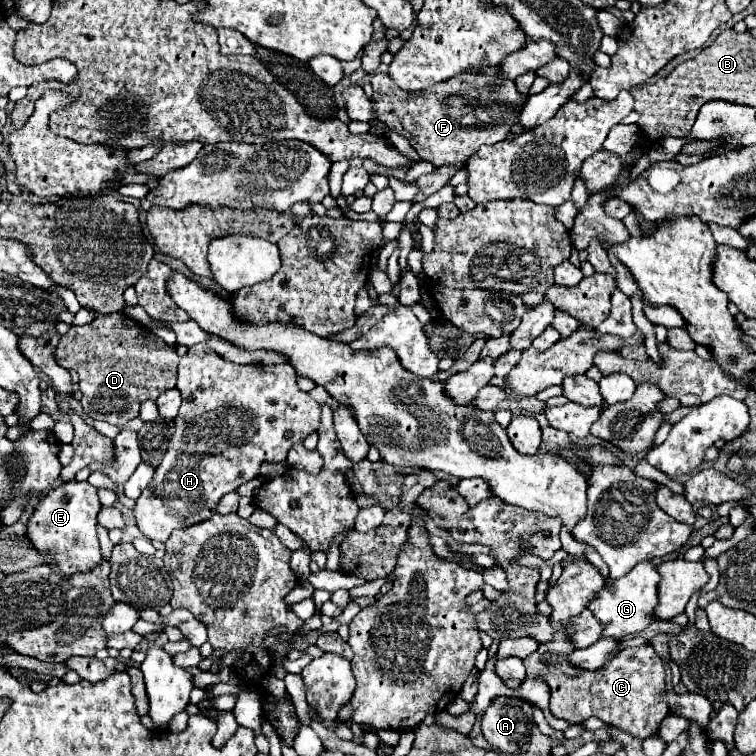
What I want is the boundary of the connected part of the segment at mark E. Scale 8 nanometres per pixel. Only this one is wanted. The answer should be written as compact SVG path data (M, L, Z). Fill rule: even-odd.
M67 482L53 490L49 490L47 496L41 498L37 504L37 510L29 518L27 524L27 536L29 540L45 552L51 552L55 558L53 570L71 576L73 572L85 572L99 564L101 550L97 540L97 514L101 510L101 502L97 496L97 488L89 482Z

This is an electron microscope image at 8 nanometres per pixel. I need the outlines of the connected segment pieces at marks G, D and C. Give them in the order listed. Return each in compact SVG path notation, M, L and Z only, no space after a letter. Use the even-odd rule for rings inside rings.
M643 560L631 572L627 572L623 578L613 580L613 590L603 588L599 592L597 600L593 600L593 604L589 604L589 610L605 626L605 636L613 636L613 638L621 640L623 636L637 634L649 626L649 616L655 610L657 600L659 600L659 590L657 590L659 580L661 580L661 576L659 576L655 564L651 560Z
M107 314L91 324L83 326L71 326L65 336L59 338L59 344L55 348L57 364L63 368L73 368L79 372L79 388L83 392L83 412L89 414L93 420L105 420L115 426L125 426L131 418L139 414L139 406L143 400L157 400L165 390L173 388L177 382L177 364L179 354L173 346L167 346L161 338L153 338L153 334L135 320L127 318L125 314ZM109 326L119 326L117 332L105 332Z
M559 628L553 634L553 640L541 644L537 648L537 652L533 652L531 656L527 656L523 660L525 670L527 670L525 678L539 678L551 688L551 712L553 712L553 716L569 720L571 724L581 724L583 720L587 720L591 716L597 716L603 722L607 722L609 726L617 726L617 728L629 732L635 738L645 740L649 736L653 736L657 732L657 728L659 728L659 722L669 714L667 700L665 700L665 694L667 694L667 688L665 688L665 664L655 654L653 646L643 644L643 646L637 646L637 648L623 648L621 652L617 652L599 670L575 668L569 662L569 654L573 654L575 650L577 648L575 648L575 644L571 640L571 632L565 630L565 628Z

